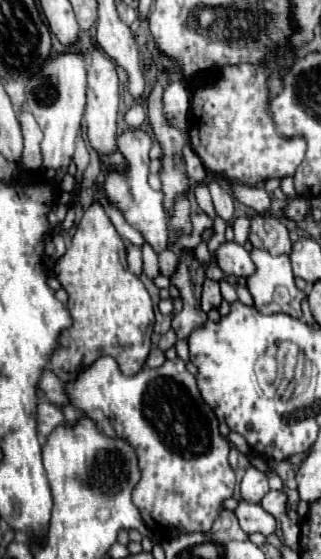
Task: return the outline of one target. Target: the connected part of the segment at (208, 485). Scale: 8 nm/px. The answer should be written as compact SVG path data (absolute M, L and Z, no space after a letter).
M101 355L93 365L85 367L85 369L77 375L77 379L75 379L73 383L67 383L65 387L67 387L67 393L69 393L71 403L73 403L77 409L81 409L81 411L85 411L85 413L91 413L93 409L101 409L103 415L109 417L109 421L111 421L111 425L115 427L117 435L119 435L121 439L125 439L125 441L135 449L137 461L139 461L141 479L139 479L139 483L137 483L135 489L133 489L133 503L137 505L137 509L139 509L139 513L141 513L141 517L143 517L147 529L149 529L159 541L167 541L167 539L173 539L173 537L183 535L183 533L207 533L207 531L211 529L213 521L215 521L215 519L219 517L219 513L223 511L225 499L233 497L235 473L233 473L233 469L231 469L231 465L229 465L229 461L227 461L227 457L229 457L229 441L227 441L225 437L221 437L221 433L219 433L219 421L217 421L213 409L203 401L203 397L201 397L201 393L199 393L199 389L197 389L197 381L195 381L195 377L187 371L185 363L183 363L181 359L173 359L173 361L163 363L163 367L157 367L157 369L143 367L137 375L125 377L125 375L119 371L119 365L115 363L115 359L111 359L109 355Z

